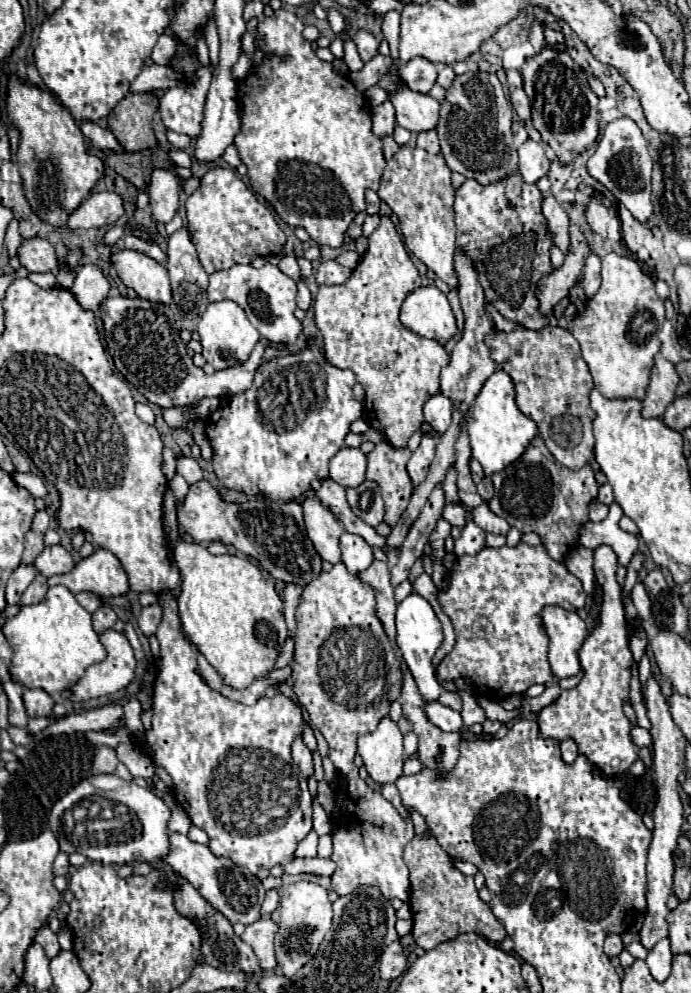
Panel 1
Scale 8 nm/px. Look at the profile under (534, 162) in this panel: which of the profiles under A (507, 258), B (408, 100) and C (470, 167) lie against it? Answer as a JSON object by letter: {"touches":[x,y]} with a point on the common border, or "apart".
{"A":{"touches":[524,180]},"B":"apart","C":{"touches":[517,160]}}

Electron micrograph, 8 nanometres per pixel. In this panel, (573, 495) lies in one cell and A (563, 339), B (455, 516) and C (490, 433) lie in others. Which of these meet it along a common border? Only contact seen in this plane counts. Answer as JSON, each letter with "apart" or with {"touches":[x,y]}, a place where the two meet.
{"A":{"touches":[556,459]},"B":"apart","C":{"touches":[517,459]}}

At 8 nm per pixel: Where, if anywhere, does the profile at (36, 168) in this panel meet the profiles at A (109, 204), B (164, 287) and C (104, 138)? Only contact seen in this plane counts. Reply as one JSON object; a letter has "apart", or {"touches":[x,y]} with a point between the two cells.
{"A":{"touches":[76,208]},"B":"apart","C":{"touches":[81,131]}}

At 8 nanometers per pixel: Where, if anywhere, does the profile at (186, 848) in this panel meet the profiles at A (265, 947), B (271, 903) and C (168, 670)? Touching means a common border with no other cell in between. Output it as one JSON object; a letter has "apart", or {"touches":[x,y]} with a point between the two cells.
{"A":{"touches":[254,921]},"B":{"touches":[261,904]},"C":{"touches":[234,863]}}

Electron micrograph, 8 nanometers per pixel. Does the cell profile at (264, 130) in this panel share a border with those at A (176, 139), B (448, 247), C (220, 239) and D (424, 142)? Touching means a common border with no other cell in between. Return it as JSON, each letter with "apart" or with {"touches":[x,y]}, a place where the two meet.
{"A":"apart","B":{"touches":[381,175]},"C":{"touches":[252,190]},"D":"apart"}

